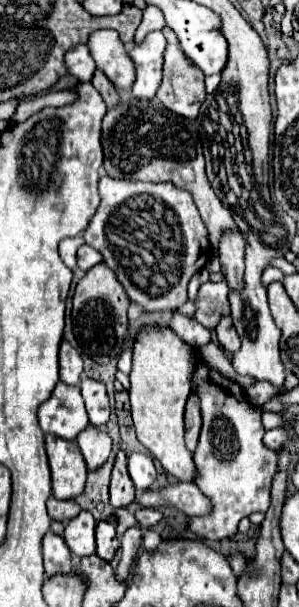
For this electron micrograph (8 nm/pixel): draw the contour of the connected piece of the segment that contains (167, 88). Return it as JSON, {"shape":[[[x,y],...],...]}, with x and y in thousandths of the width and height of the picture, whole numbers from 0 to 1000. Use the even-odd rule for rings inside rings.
{"shape":[[[545,46],[545,56],[559,63],[559,79],[545,135],[525,148],[525,161],[559,181],[619,194],[659,194],[666,175],[686,165],[679,119],[625,99],[572,46]]]}

